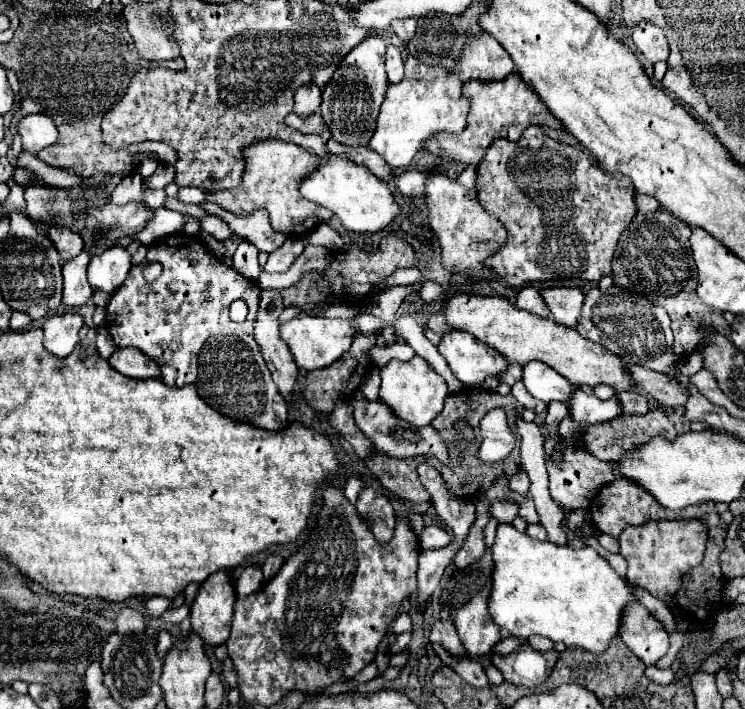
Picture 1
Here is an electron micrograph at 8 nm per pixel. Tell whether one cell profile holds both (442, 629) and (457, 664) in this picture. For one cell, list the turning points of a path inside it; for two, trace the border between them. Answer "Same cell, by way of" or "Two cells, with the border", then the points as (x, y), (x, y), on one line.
Two cells, with the border (433, 644), (440, 643), (440, 645), (442, 645), (442, 647), (445, 647), (446, 651), (450, 653), (450, 655), (453, 657), (461, 657), (467, 654)

